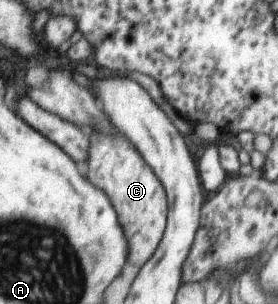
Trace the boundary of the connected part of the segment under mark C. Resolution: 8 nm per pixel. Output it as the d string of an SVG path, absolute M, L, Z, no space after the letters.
M118 130L112 135L94 131L90 134L90 140L88 175L94 179L96 187L102 185L104 193L118 211L118 221L130 245L128 261L136 267L142 267L159 249L168 229L169 201L166 201L165 186L149 163L144 163L144 156L137 146Z

